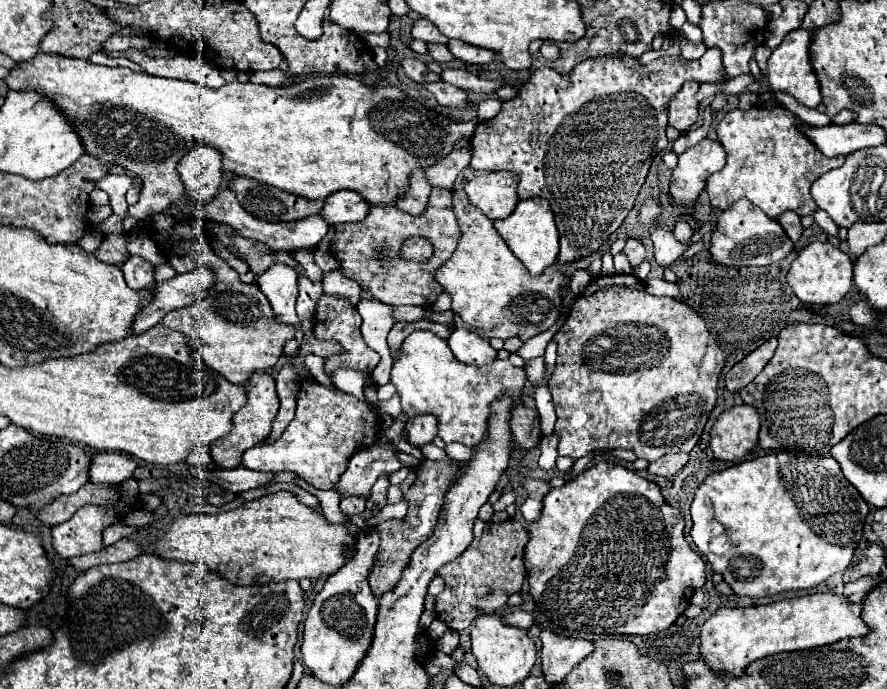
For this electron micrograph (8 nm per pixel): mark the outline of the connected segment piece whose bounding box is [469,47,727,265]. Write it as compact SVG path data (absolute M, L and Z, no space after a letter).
M717 47L707 49L697 61L687 61L681 55L661 57L647 65L639 65L637 59L627 59L625 55L585 59L567 77L559 77L547 67L537 69L519 89L519 95L503 103L499 115L477 125L471 137L469 167L477 171L511 171L519 175L519 199L545 197L549 201L559 229L561 247L557 261L561 265L591 257L621 227L645 183L653 157L667 147L667 107L673 95L685 81L719 83L725 79L723 53Z

